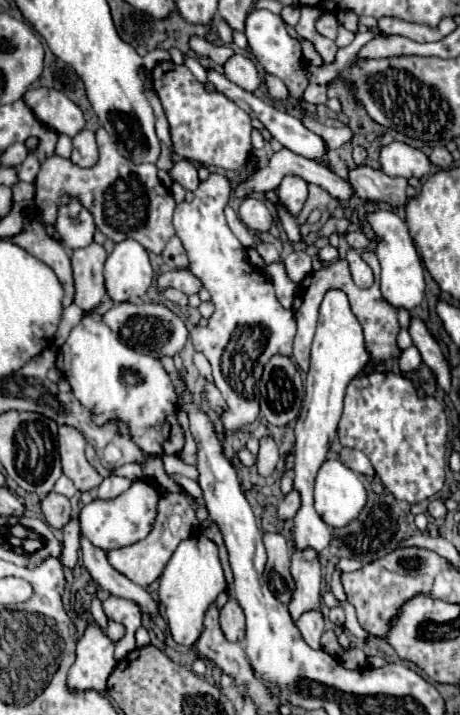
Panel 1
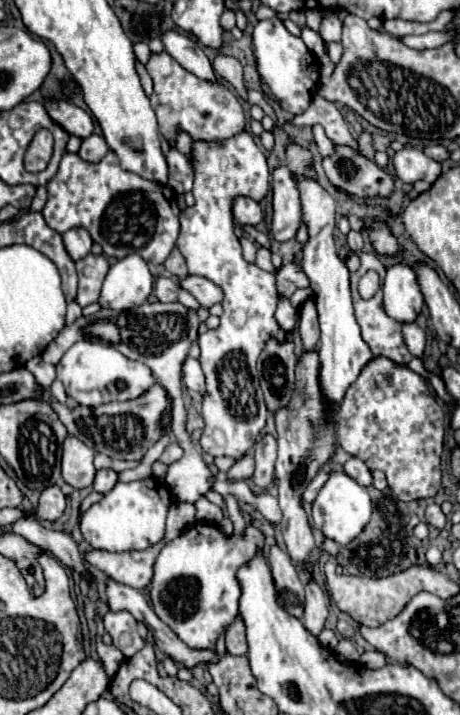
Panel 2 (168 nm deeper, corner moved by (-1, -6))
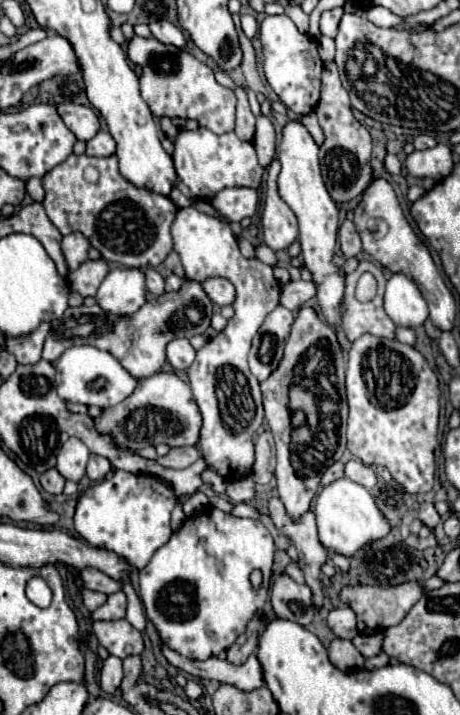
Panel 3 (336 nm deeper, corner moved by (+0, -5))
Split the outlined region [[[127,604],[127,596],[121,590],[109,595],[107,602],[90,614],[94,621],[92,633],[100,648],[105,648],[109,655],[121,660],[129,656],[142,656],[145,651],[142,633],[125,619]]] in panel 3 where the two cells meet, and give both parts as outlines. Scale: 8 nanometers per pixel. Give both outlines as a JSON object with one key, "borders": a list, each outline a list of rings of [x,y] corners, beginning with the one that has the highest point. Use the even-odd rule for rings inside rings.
{"borders":[[[[121,590],[108,596],[107,602],[91,612],[92,621],[109,621],[125,618],[127,607],[127,596]]],[[[127,619],[94,621],[92,633],[109,655],[124,660],[129,656],[142,656],[145,645],[142,633],[137,631]]]]}

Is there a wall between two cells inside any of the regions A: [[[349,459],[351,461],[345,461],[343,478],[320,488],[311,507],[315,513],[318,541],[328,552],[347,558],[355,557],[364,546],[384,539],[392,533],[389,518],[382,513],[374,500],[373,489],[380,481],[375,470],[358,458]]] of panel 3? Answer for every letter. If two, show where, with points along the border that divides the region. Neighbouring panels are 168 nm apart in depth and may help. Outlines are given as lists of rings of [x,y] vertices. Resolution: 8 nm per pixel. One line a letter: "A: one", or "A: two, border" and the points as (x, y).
A: two, border (344, 476), (358, 482), (372, 491)

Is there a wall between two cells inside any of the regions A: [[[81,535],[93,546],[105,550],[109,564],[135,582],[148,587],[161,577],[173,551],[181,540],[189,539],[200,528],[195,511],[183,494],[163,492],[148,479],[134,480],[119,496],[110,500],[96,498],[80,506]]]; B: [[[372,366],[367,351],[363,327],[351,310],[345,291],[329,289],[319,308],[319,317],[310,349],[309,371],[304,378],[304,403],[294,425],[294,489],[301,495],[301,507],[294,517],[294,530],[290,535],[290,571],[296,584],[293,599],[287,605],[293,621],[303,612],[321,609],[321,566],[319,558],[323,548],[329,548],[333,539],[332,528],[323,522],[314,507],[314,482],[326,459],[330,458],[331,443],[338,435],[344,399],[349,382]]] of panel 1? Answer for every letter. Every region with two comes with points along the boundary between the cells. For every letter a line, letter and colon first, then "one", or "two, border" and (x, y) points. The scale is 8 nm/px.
A: two, border (163, 492), (157, 502), (156, 516), (148, 534), (134, 543), (105, 552)
B: two, border (289, 541), (292, 540), (299, 547), (312, 547), (320, 554)

